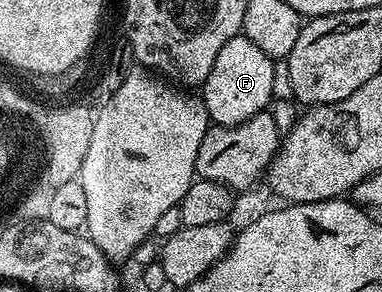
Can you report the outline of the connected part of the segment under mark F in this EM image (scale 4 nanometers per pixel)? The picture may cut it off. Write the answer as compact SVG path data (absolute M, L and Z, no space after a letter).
M244 33L231 37L219 49L219 57L215 57L215 65L211 65L211 73L207 73L207 81L199 91L210 120L218 127L230 127L266 110L273 99L273 67L275 61L270 55L263 53Z

